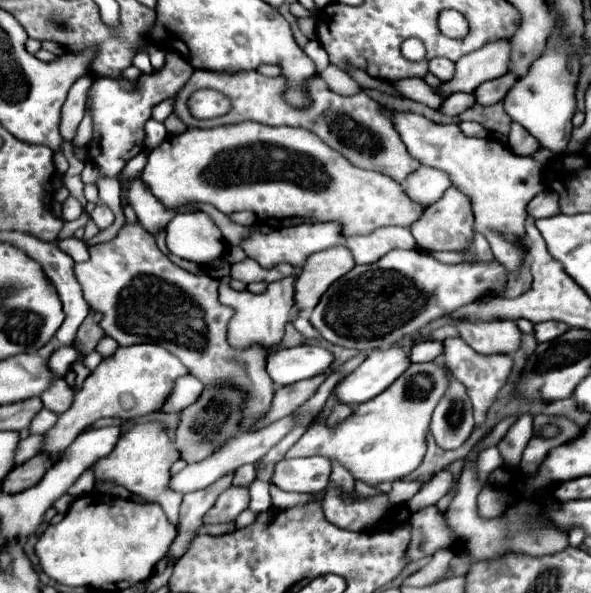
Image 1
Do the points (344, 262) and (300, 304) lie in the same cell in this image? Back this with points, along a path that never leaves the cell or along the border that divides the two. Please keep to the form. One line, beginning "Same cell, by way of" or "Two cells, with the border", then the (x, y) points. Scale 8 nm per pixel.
Same cell, by way of (322, 282)

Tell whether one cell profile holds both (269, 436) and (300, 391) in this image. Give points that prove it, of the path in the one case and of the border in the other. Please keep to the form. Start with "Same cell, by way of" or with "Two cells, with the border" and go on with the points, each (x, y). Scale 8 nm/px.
Two cells, with the border (251, 432), (260, 430), (261, 428), (267, 427), (271, 422), (283, 419), (284, 417), (289, 417), (291, 414), (294, 414)

